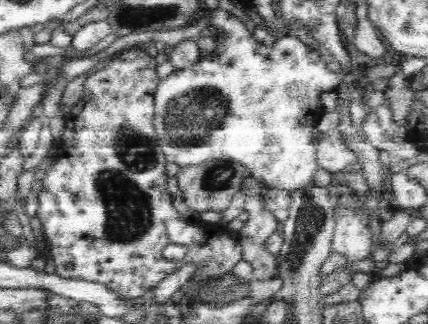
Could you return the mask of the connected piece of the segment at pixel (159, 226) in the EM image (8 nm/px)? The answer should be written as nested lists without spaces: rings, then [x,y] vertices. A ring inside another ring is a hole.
[[[143,45],[131,46],[127,49],[127,53],[117,53],[115,59],[111,59],[111,63],[99,71],[91,72],[85,80],[85,91],[81,95],[81,101],[77,103],[67,114],[65,120],[65,130],[59,138],[55,146],[56,162],[46,171],[45,177],[39,181],[40,186],[36,190],[38,199],[38,211],[36,216],[41,221],[43,233],[40,237],[41,245],[45,251],[46,257],[49,259],[49,270],[63,278],[85,279],[87,281],[95,281],[103,283],[107,288],[117,292],[123,300],[133,300],[142,303],[142,297],[145,292],[153,290],[157,287],[162,279],[165,279],[169,273],[173,273],[176,269],[187,265],[188,263],[197,263],[199,268],[194,275],[185,281],[184,285],[179,289],[183,294],[185,303],[193,304],[193,297],[198,292],[198,285],[203,280],[224,276],[232,271],[238,261],[243,260],[242,250],[235,234],[231,228],[219,224],[211,224],[202,221],[193,221],[181,217],[177,209],[173,206],[171,194],[167,190],[167,161],[164,151],[159,147],[159,139],[154,131],[153,117],[155,116],[154,94],[157,90],[159,82],[162,80],[157,76],[155,68],[157,62],[151,58],[143,49]],[[169,244],[178,244],[185,246],[187,252],[181,260],[169,260],[163,256],[163,249]],[[66,264],[72,264],[72,268],[67,268]]]

